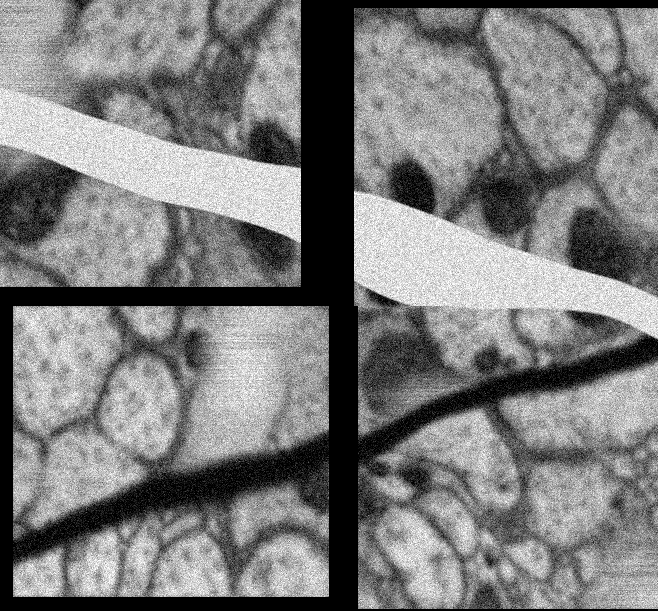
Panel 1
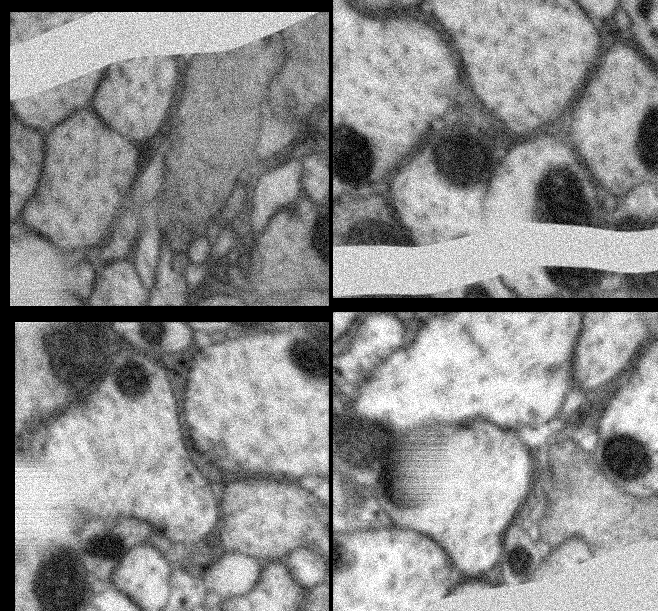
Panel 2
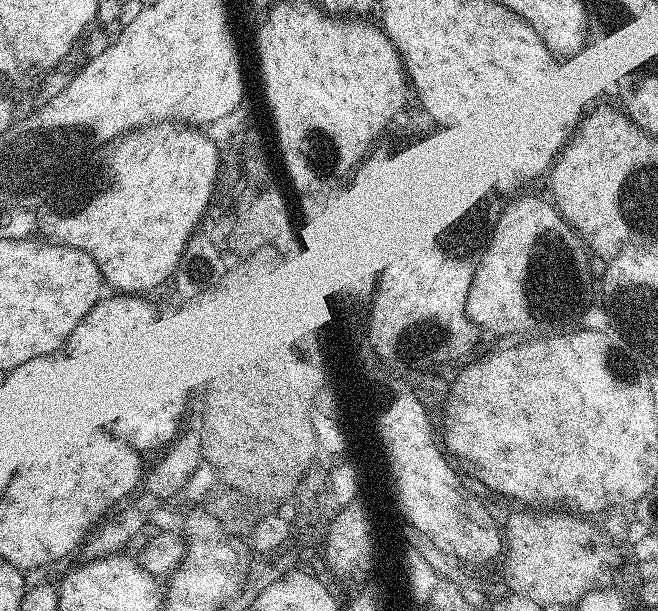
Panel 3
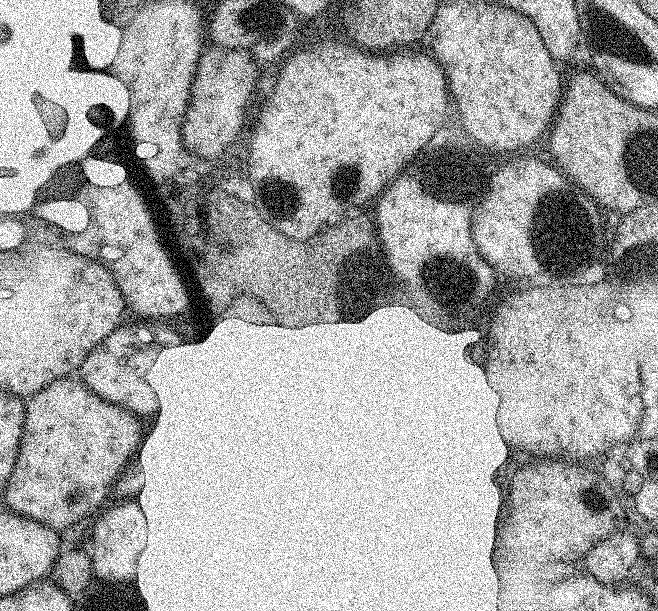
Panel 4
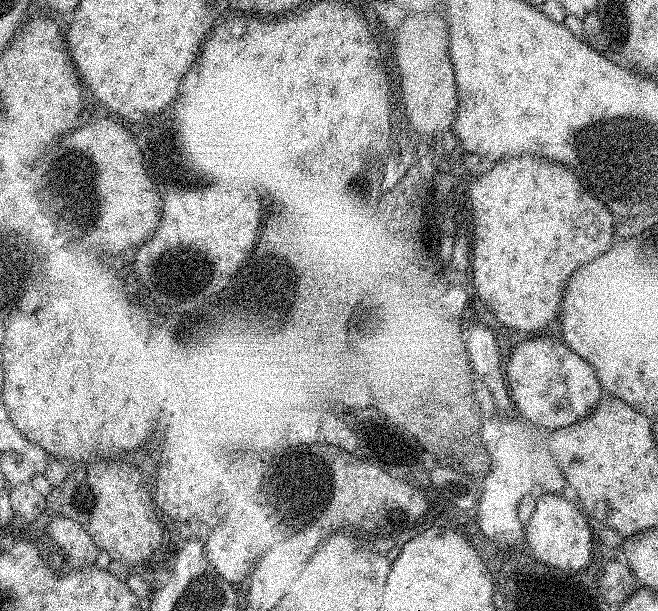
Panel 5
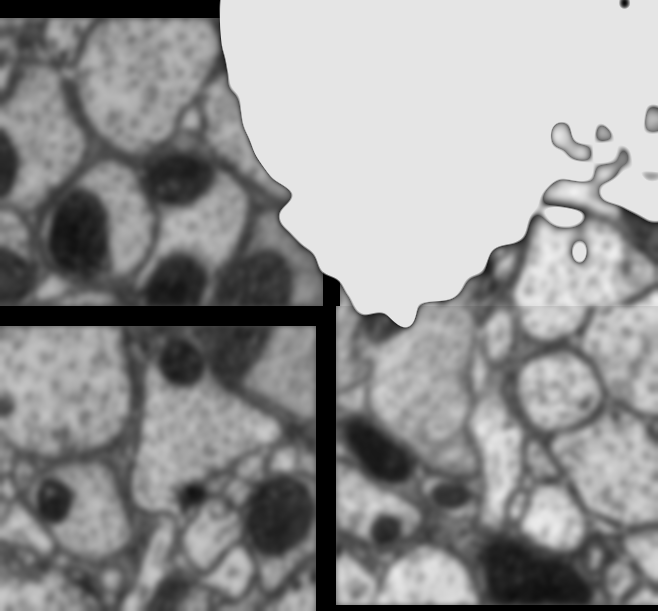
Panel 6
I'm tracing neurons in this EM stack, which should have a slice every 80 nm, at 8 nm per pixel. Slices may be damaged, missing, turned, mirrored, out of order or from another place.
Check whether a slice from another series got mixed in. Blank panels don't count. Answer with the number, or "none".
none

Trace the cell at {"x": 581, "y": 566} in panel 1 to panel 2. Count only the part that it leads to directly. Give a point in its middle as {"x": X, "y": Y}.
{"x": 305, "y": 566}

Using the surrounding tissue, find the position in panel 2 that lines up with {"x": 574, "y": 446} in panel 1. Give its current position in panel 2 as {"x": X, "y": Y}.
{"x": 269, "y": 473}

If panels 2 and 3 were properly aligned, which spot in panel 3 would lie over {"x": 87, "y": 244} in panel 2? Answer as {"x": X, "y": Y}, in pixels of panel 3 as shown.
{"x": 52, "y": 556}

